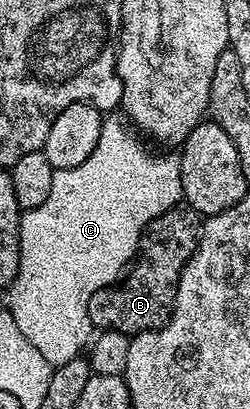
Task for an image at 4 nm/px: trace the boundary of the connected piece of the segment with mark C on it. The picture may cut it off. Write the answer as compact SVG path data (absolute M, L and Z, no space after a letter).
M110 116L103 121L100 144L96 144L92 156L88 156L84 164L54 171L48 200L44 200L40 208L25 211L20 224L20 258L60 258L62 262L74 262L80 258L80 274L94 284L92 293L107 289L119 281L118 270L125 271L131 265L132 256L139 253L140 243L150 223L166 210L174 209L182 198L182 164L179 155L170 152L167 158L153 158L146 151L147 143L121 117L114 117L118 116Z

